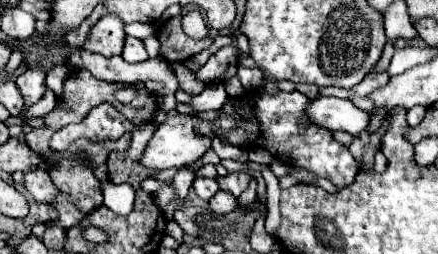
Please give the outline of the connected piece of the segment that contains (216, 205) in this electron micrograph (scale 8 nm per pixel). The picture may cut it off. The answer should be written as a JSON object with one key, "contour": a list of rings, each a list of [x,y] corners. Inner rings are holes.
{"contour":[[[217,191],[217,195],[211,199],[211,209],[219,215],[231,213],[235,207],[237,207],[237,199],[231,193],[225,193],[225,191]]]}

